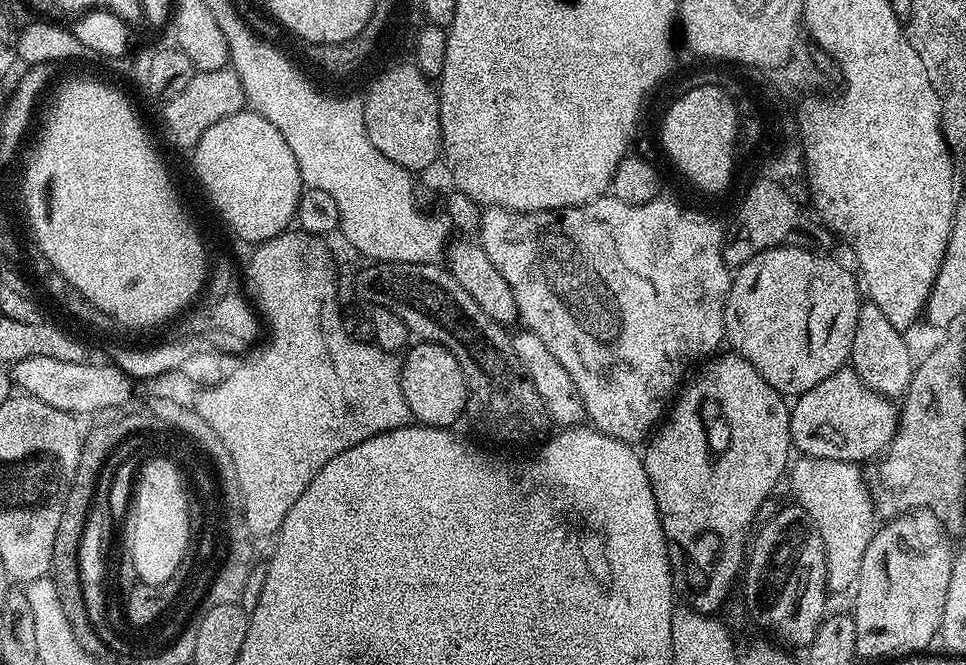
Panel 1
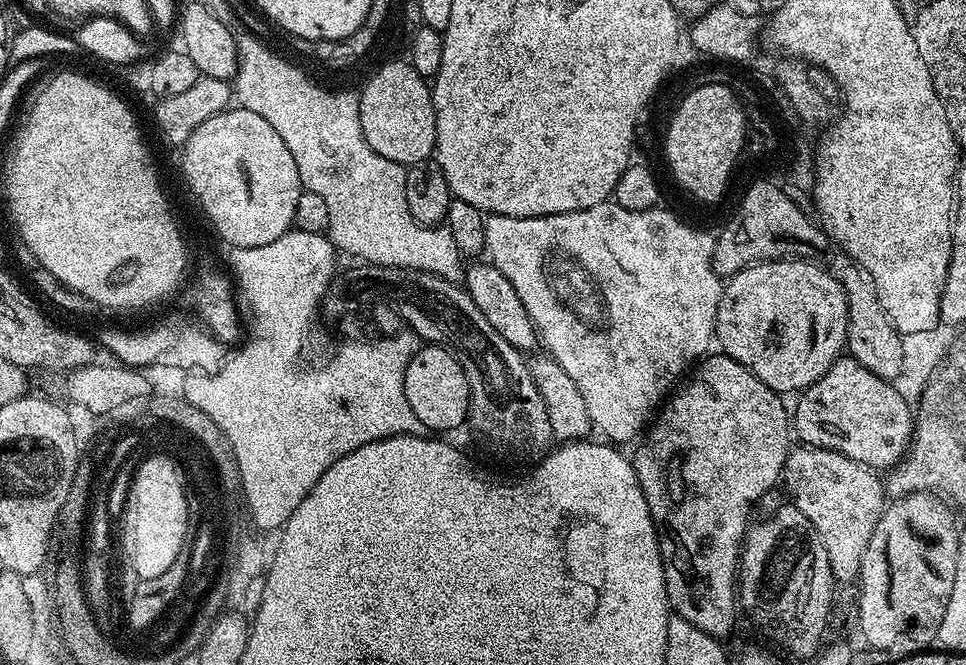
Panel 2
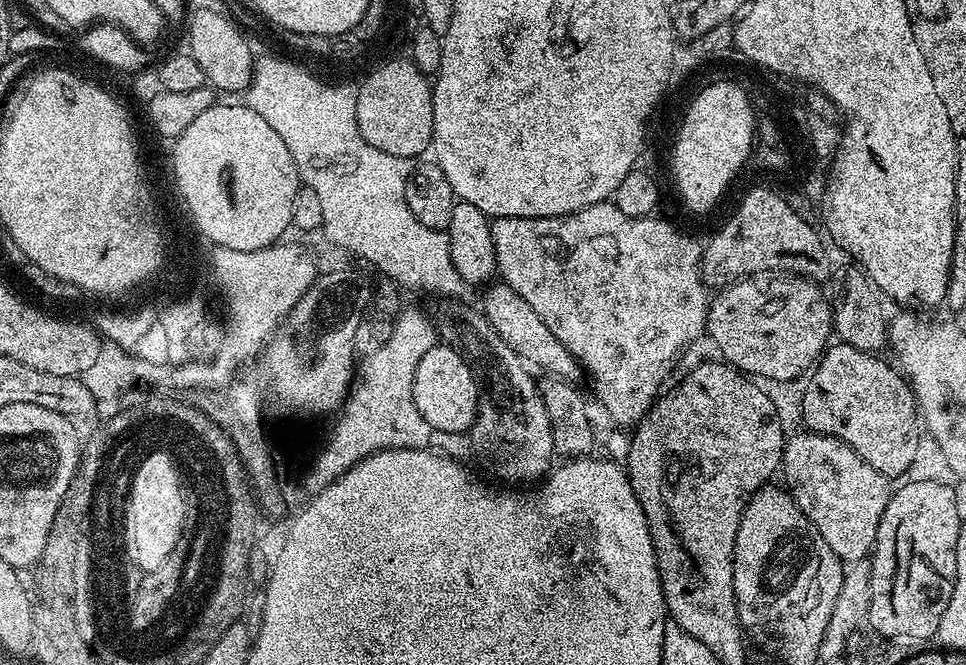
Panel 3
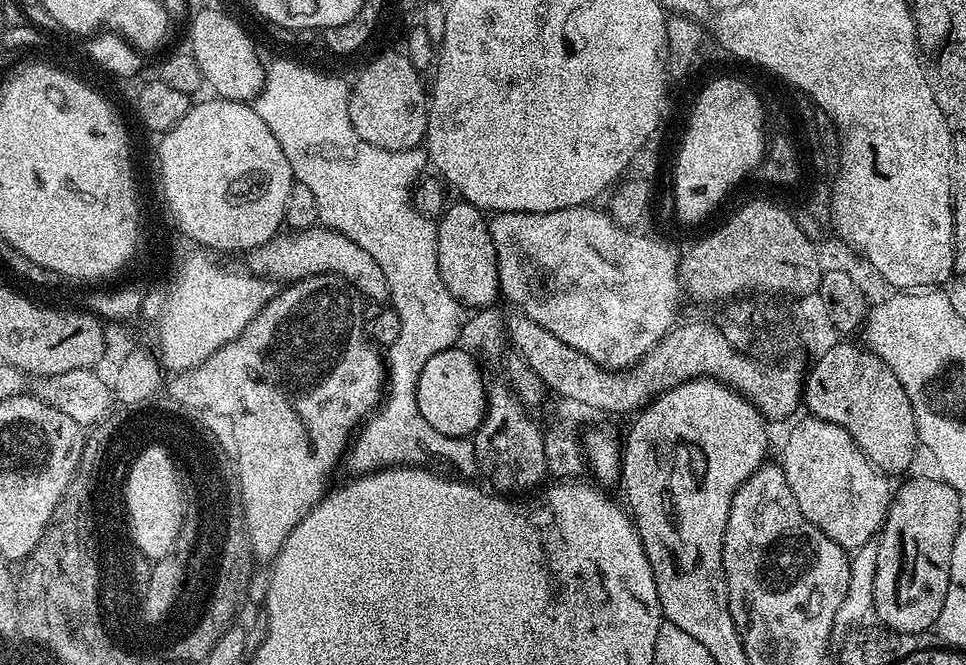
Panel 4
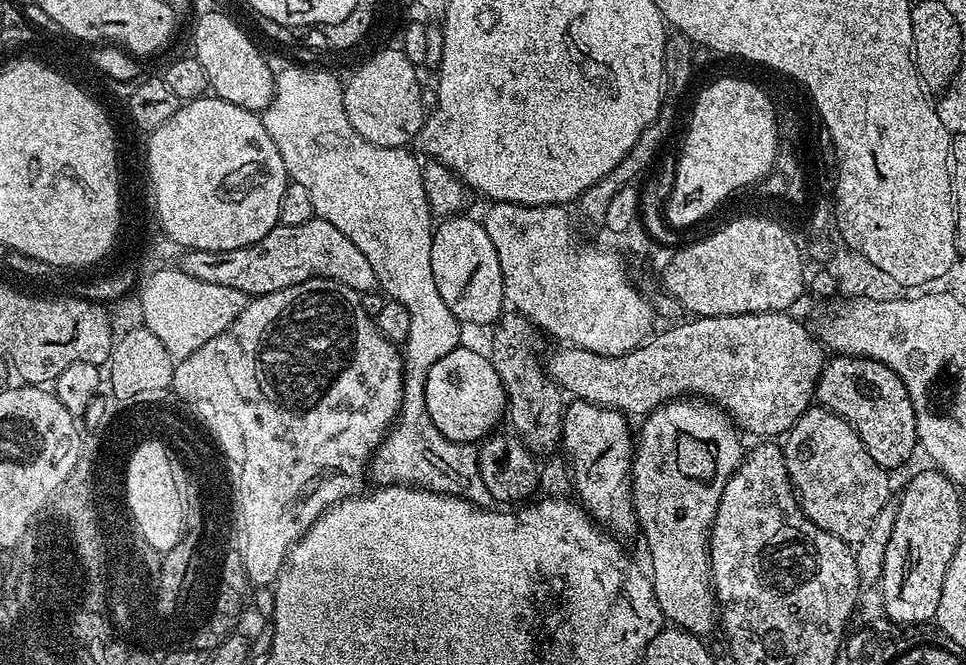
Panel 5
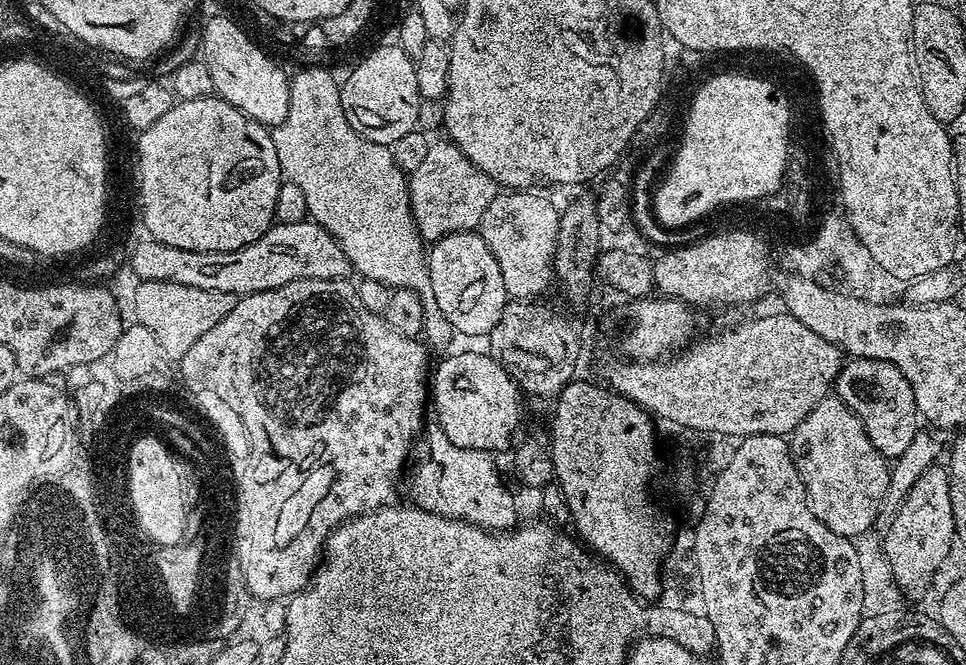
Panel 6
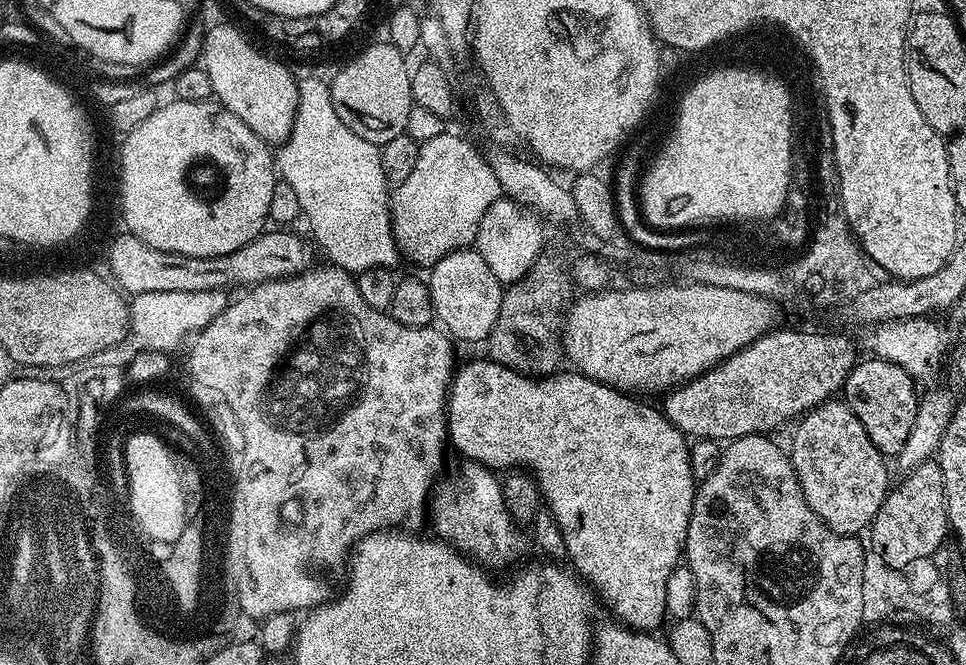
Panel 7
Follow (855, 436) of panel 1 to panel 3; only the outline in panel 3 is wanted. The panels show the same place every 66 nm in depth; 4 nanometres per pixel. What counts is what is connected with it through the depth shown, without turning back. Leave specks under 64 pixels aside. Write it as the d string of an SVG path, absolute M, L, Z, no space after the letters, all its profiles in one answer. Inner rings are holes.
M843 342L825 348L824 355L811 369L808 385L800 396L800 416L807 431L844 440L867 464L874 466L874 470L889 478L900 478L905 475L910 462L920 455L920 415L911 385L892 364L893 369L880 358Z

